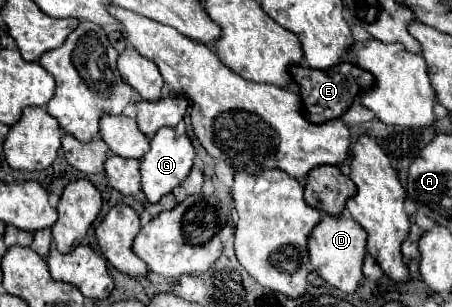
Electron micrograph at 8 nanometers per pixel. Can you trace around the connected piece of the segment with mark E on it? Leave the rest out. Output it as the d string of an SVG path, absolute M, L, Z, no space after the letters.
M342 62L338 66L332 66L328 70L314 70L314 68L304 68L304 72L300 74L300 66L292 66L290 74L294 78L294 82L300 86L300 98L304 104L304 114L308 114L308 120L314 124L322 124L334 118L340 118L348 106L356 100L356 96L360 96L364 90L368 90L374 82L372 74L360 70L358 66L350 64L350 62Z

